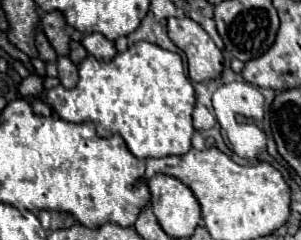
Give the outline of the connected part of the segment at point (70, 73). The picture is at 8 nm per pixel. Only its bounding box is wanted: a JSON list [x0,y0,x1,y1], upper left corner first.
[58,57,78,89]

